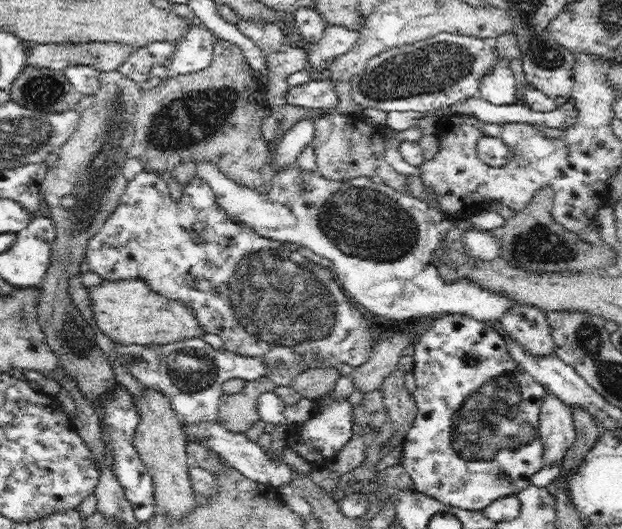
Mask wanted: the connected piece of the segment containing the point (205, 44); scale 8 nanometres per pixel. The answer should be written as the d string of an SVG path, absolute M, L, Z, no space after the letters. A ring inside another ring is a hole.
M191 24L177 42L172 61L168 65L153 65L147 88L163 84L171 76L189 74L210 65L215 41L219 37L203 24Z

